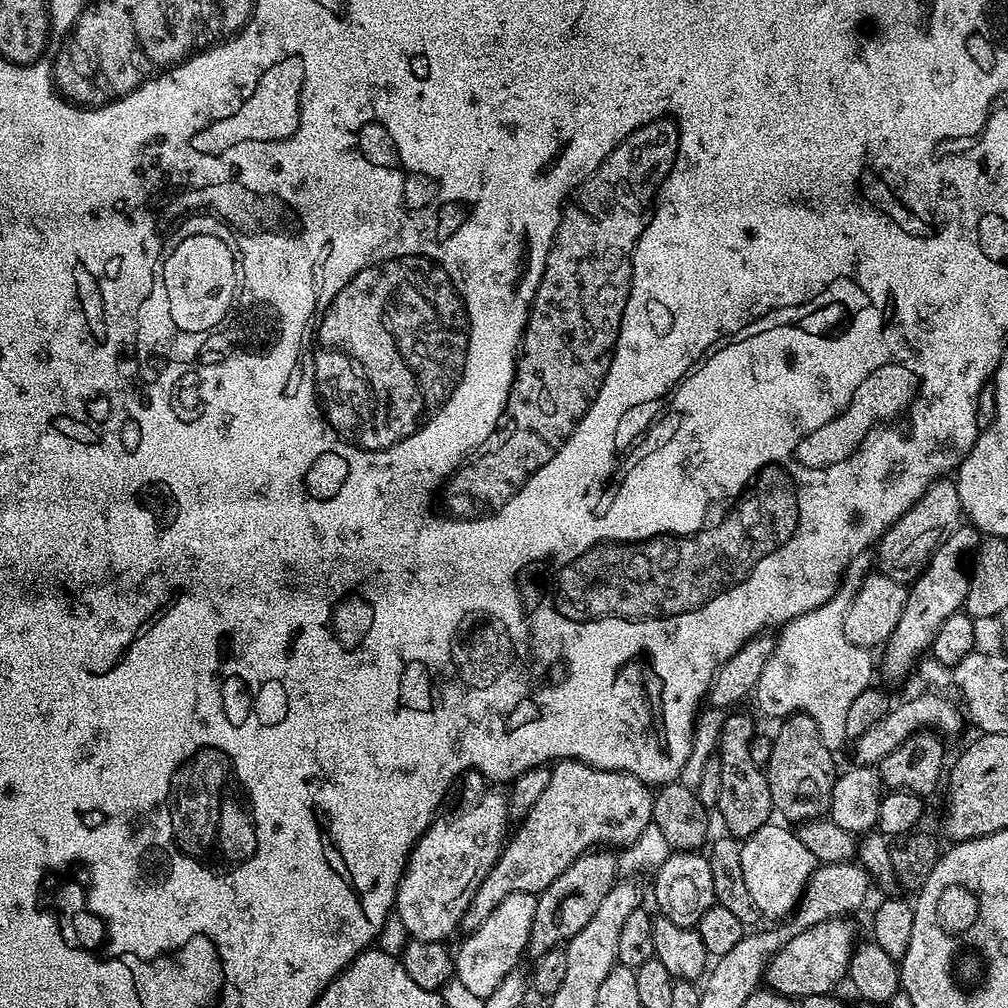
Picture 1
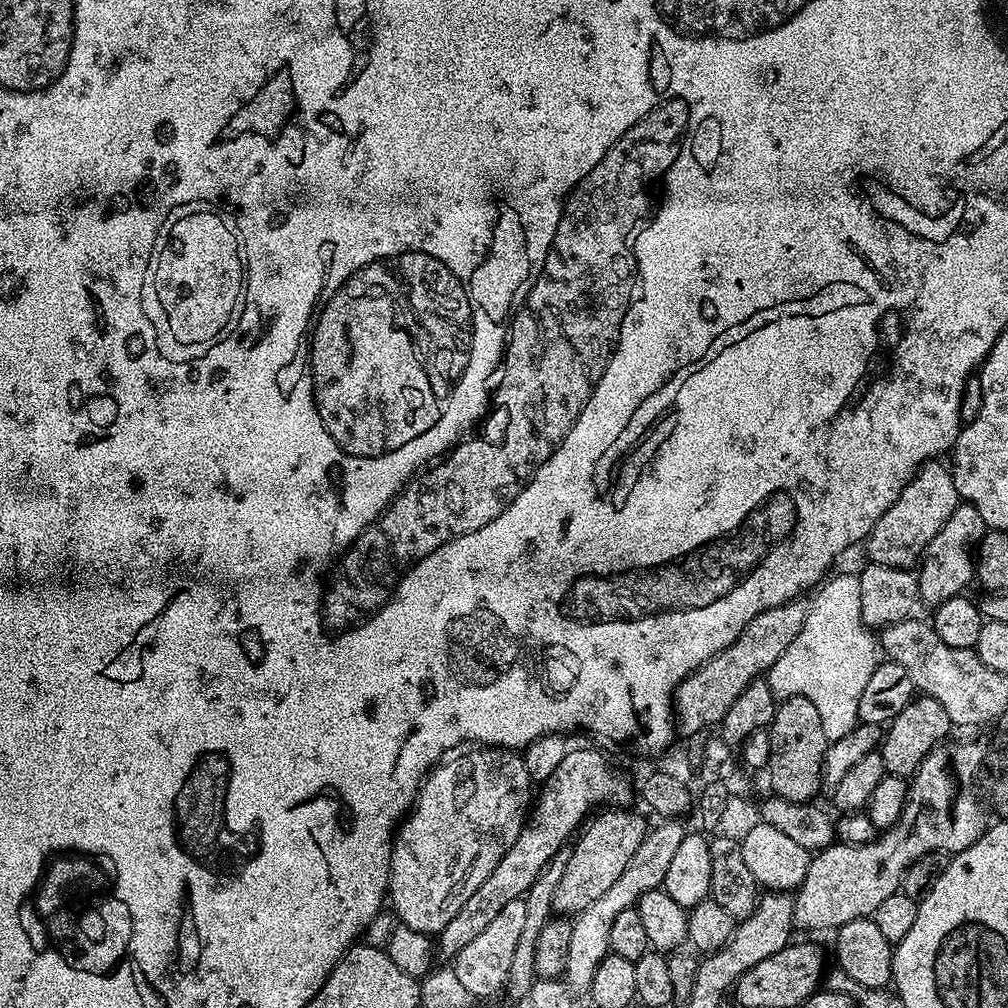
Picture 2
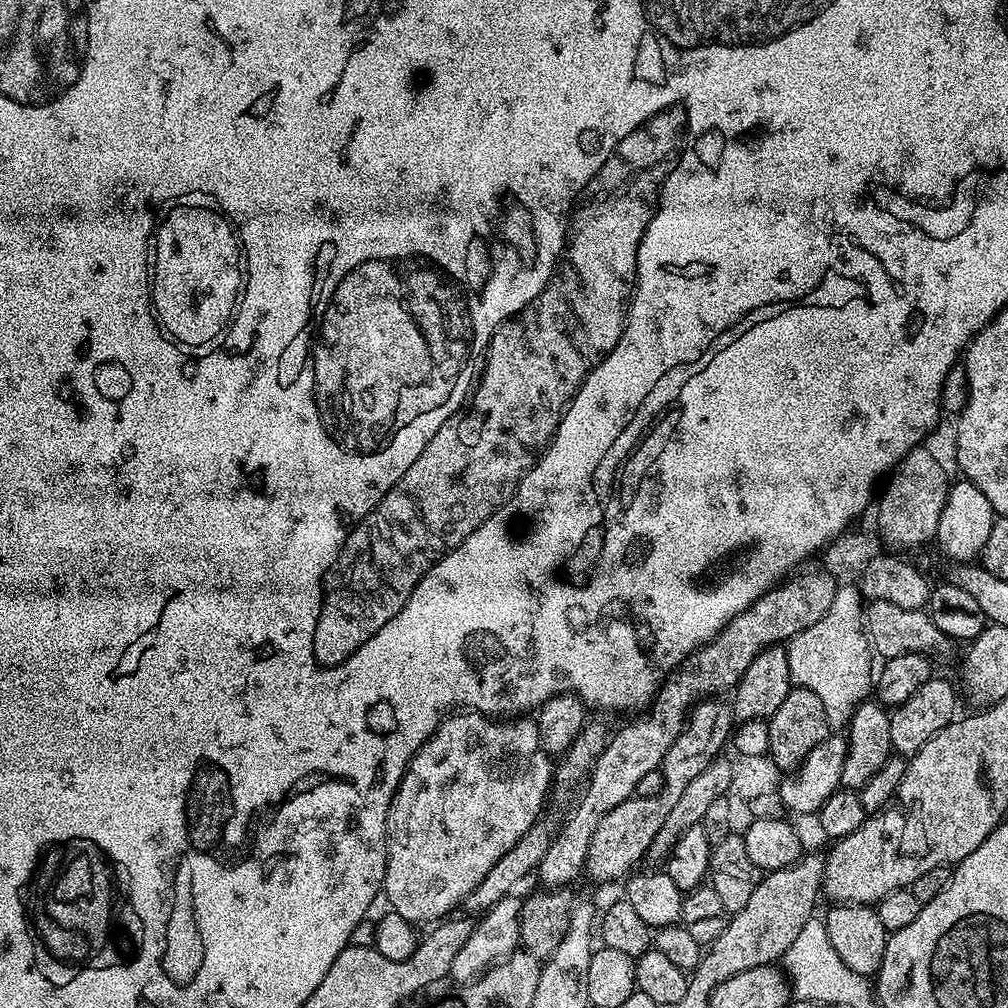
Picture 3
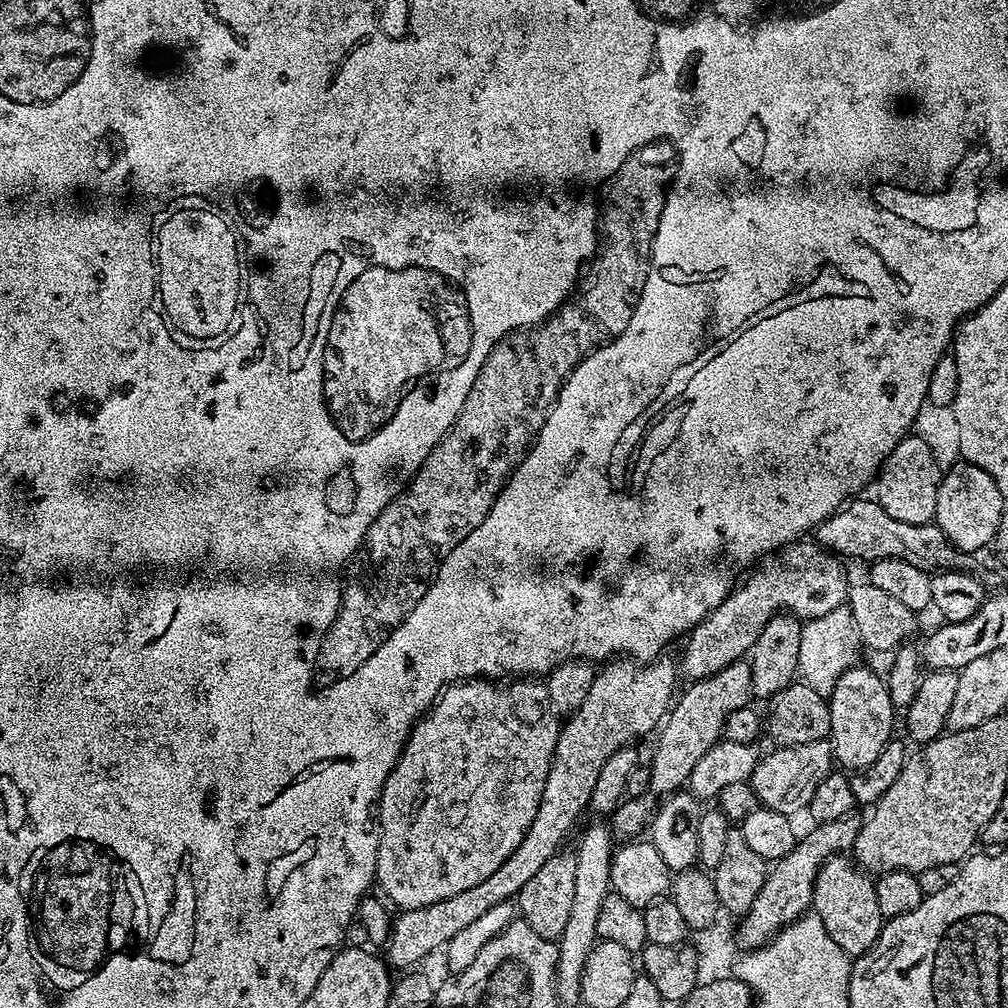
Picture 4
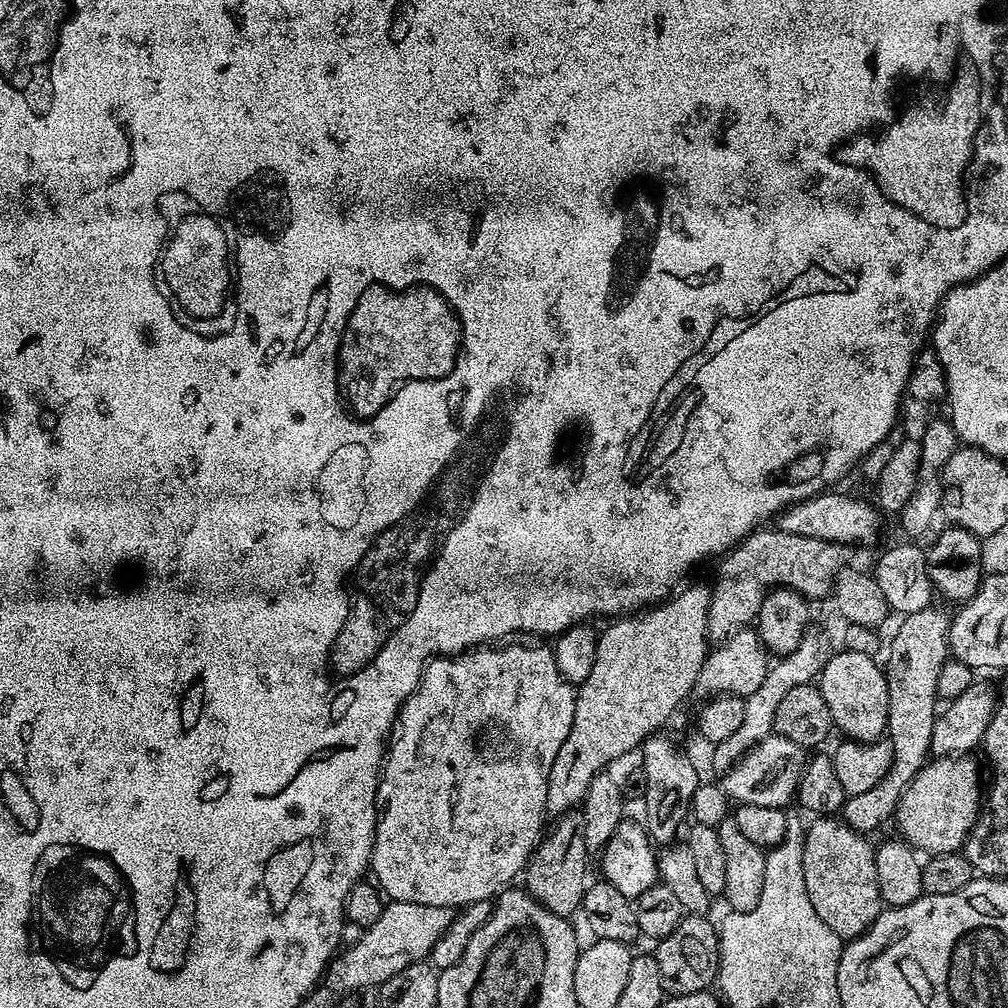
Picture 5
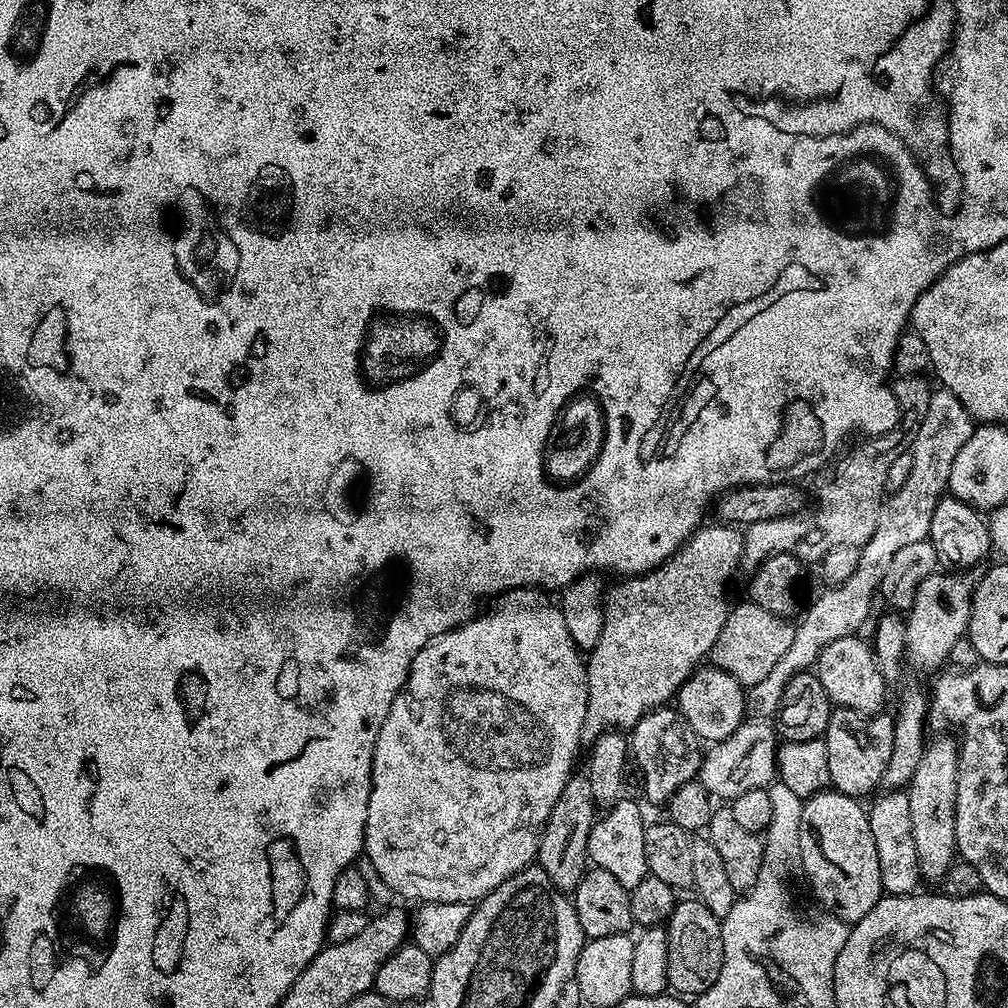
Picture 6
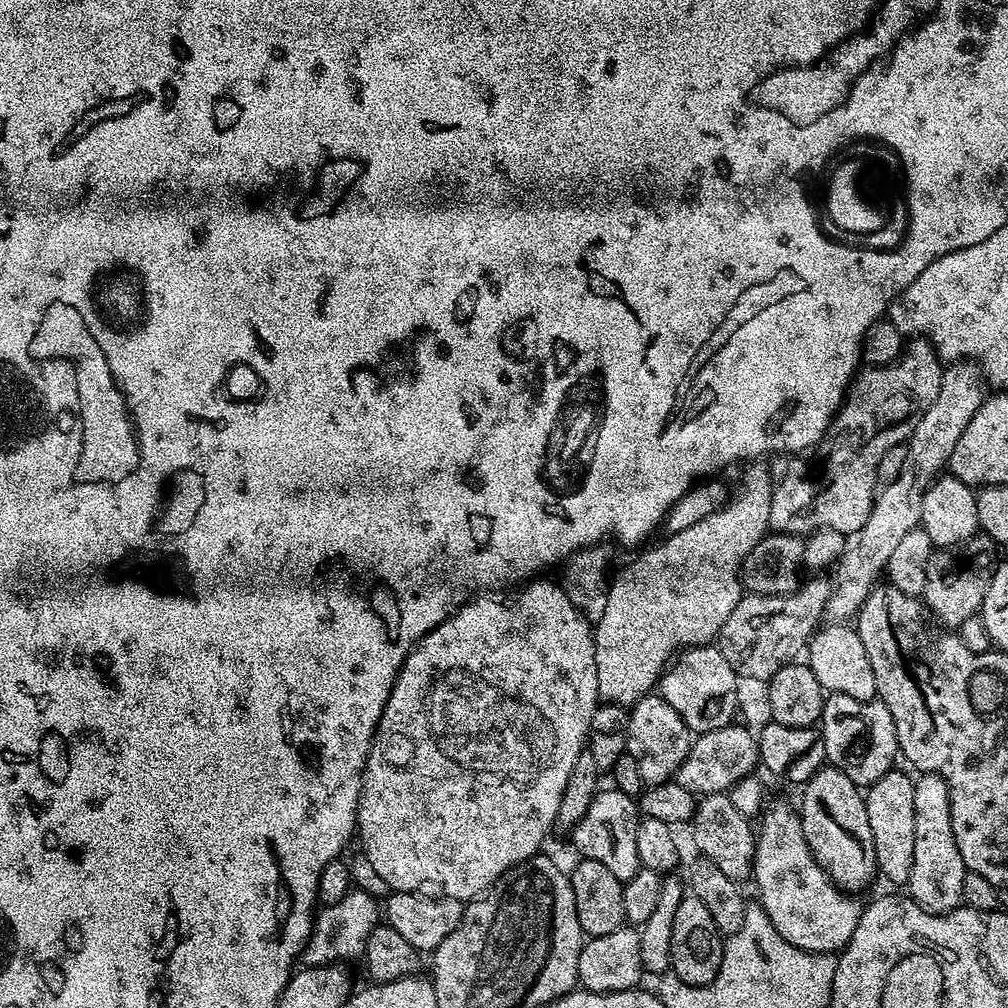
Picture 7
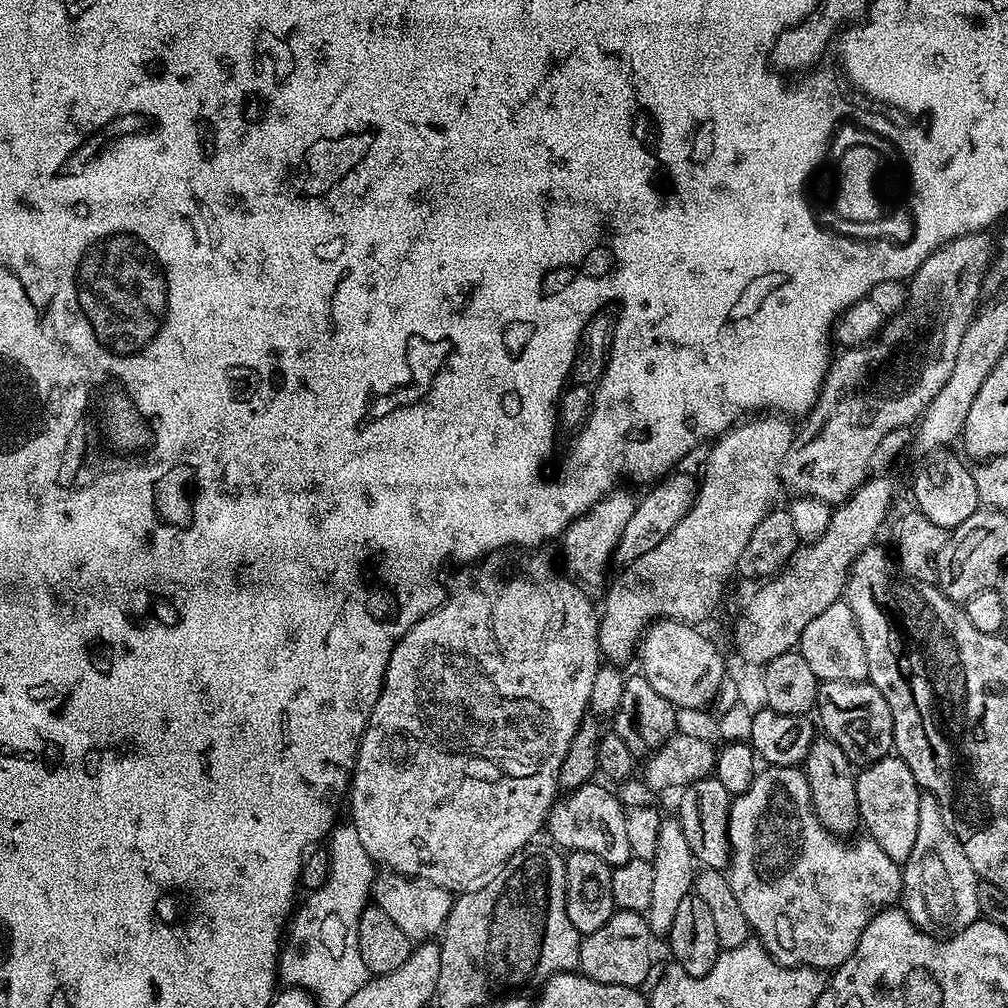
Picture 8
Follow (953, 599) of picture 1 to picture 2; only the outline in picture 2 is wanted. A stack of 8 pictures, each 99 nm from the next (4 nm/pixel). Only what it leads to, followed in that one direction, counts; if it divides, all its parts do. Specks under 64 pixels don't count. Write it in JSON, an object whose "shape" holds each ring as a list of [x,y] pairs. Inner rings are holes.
{"shape":[[[961,503],[946,518],[946,526],[934,534],[934,538],[926,546],[924,555],[918,565],[920,581],[920,600],[935,606],[950,598],[961,595],[964,587],[974,580],[974,553],[977,551],[980,539],[983,538],[986,525],[982,514],[974,510],[972,504]]]}

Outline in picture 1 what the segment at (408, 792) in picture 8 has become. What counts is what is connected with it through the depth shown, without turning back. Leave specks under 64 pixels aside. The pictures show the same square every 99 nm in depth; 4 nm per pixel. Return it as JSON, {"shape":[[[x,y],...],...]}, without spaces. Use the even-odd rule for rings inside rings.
{"shape":[[[503,791],[484,792],[477,800],[470,801],[468,808],[443,816],[433,820],[416,841],[408,856],[408,865],[404,867],[404,876],[396,888],[394,915],[402,918],[402,926],[406,926],[411,939],[422,942],[447,941],[447,936],[459,929],[462,914],[466,914],[466,906],[470,906],[470,898],[474,898],[478,886],[482,886],[486,874],[490,874],[510,832],[508,797]]]}

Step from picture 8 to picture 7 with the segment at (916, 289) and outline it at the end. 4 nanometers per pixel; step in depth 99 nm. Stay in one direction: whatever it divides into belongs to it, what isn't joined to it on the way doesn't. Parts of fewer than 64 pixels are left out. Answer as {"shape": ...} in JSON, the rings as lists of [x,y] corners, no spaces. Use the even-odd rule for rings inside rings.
{"shape":[[[912,338],[907,341],[906,347],[900,356],[891,364],[874,364],[864,366],[852,377],[844,403],[839,412],[832,418],[832,425],[824,434],[823,443],[818,450],[811,453],[812,464],[817,472],[811,476],[808,472],[788,472],[784,477],[779,477],[778,483],[772,489],[772,505],[768,527],[773,532],[795,533],[796,528],[817,530],[833,528],[845,534],[857,532],[858,529],[870,518],[870,510],[876,501],[878,481],[876,471],[878,462],[882,462],[882,454],[894,445],[901,443],[912,435],[913,421],[904,420],[908,415],[925,412],[938,398],[938,390],[942,386],[942,374],[945,365],[936,354],[932,343],[923,338]],[[880,416],[893,416],[900,420],[896,428],[884,428],[884,420]]]}

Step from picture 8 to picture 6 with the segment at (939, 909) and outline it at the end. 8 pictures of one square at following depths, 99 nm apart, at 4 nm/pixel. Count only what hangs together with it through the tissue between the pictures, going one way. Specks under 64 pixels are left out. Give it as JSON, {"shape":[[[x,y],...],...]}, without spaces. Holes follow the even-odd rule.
{"shape":[[[940,734],[937,740],[929,739],[924,746],[918,770],[914,770],[912,783],[906,791],[910,798],[910,826],[914,826],[914,850],[918,850],[920,874],[925,881],[943,881],[946,870],[957,859],[956,850],[956,791],[958,790],[958,770],[960,769],[960,750],[958,740],[952,734]]]}

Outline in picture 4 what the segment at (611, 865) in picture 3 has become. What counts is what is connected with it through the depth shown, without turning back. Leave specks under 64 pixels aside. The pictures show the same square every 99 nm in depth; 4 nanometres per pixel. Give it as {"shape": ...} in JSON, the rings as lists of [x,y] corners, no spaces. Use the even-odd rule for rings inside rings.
{"shape":[[[747,659],[735,660],[730,666],[718,670],[701,680],[691,681],[684,693],[675,697],[670,711],[659,725],[660,737],[656,740],[656,749],[650,761],[650,786],[642,796],[633,796],[621,800],[616,811],[610,816],[610,831],[616,838],[636,838],[645,831],[653,812],[658,807],[657,798],[679,792],[687,785],[690,774],[694,774],[694,765],[705,756],[706,750],[714,746],[724,734],[724,723],[734,710],[749,707],[753,699],[752,679]]]}

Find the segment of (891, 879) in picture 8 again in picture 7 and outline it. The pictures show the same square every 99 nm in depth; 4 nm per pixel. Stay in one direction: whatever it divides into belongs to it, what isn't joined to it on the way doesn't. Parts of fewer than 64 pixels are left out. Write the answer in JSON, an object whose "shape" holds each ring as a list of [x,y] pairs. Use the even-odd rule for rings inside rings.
{"shape":[[[784,800],[771,804],[772,801],[763,809],[756,832],[756,857],[752,863],[751,879],[756,880],[756,892],[760,895],[758,903],[766,910],[770,922],[774,922],[774,928],[794,946],[807,952],[839,953],[850,942],[854,926],[858,926],[862,904],[856,901],[859,899],[855,895],[841,892],[829,878],[828,872],[822,870],[802,834],[799,811]]]}

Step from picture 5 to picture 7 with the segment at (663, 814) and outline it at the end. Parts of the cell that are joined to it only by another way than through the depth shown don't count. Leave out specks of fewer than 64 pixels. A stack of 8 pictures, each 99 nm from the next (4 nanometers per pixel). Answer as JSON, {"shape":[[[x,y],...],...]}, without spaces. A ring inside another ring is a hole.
{"shape":[[[649,694],[631,705],[628,713],[627,755],[638,762],[645,785],[666,784],[675,777],[686,754],[690,754],[694,734],[682,722],[678,710],[670,706],[659,694]]]}

